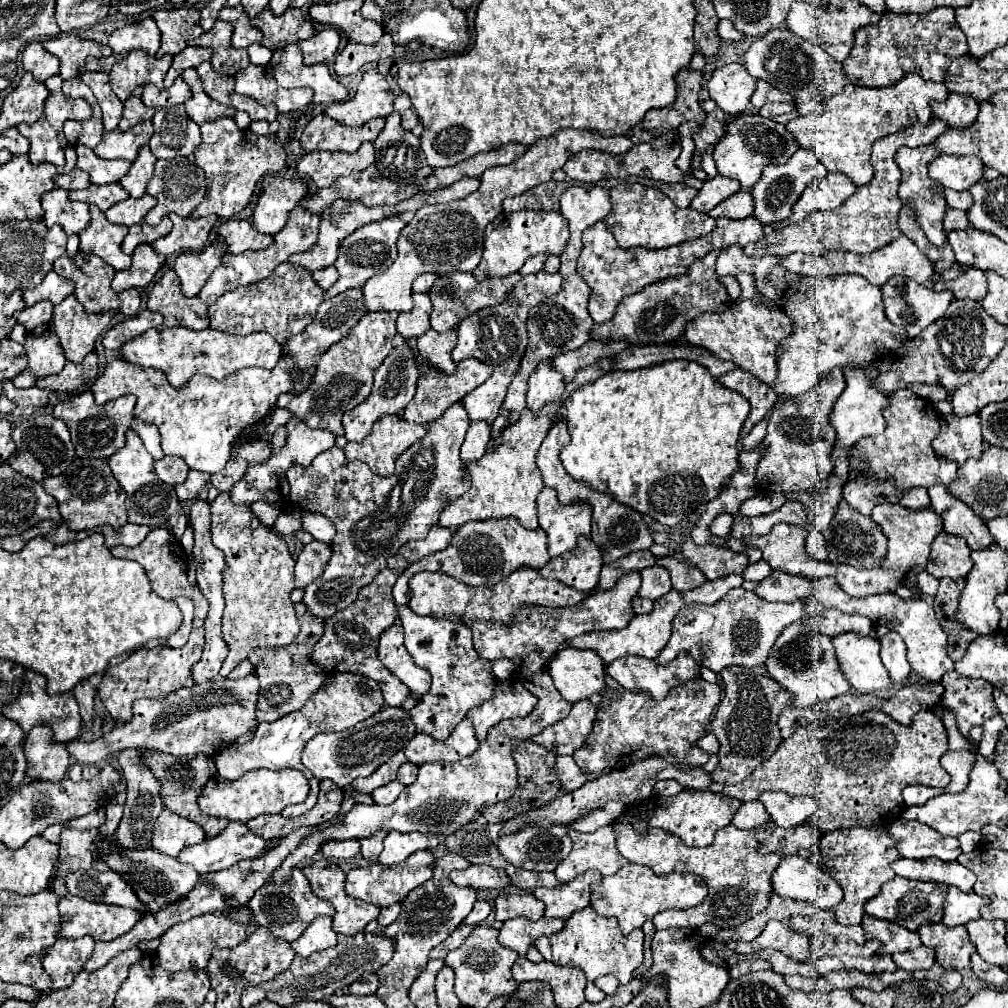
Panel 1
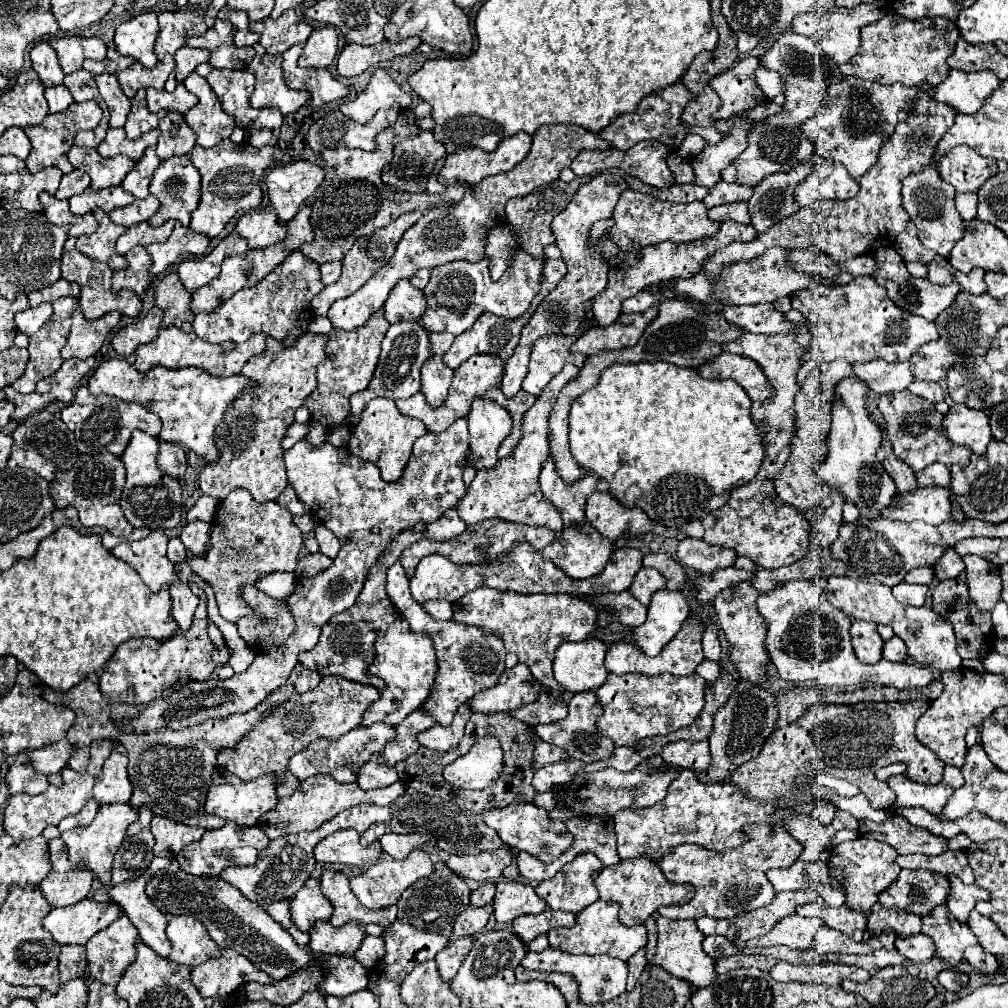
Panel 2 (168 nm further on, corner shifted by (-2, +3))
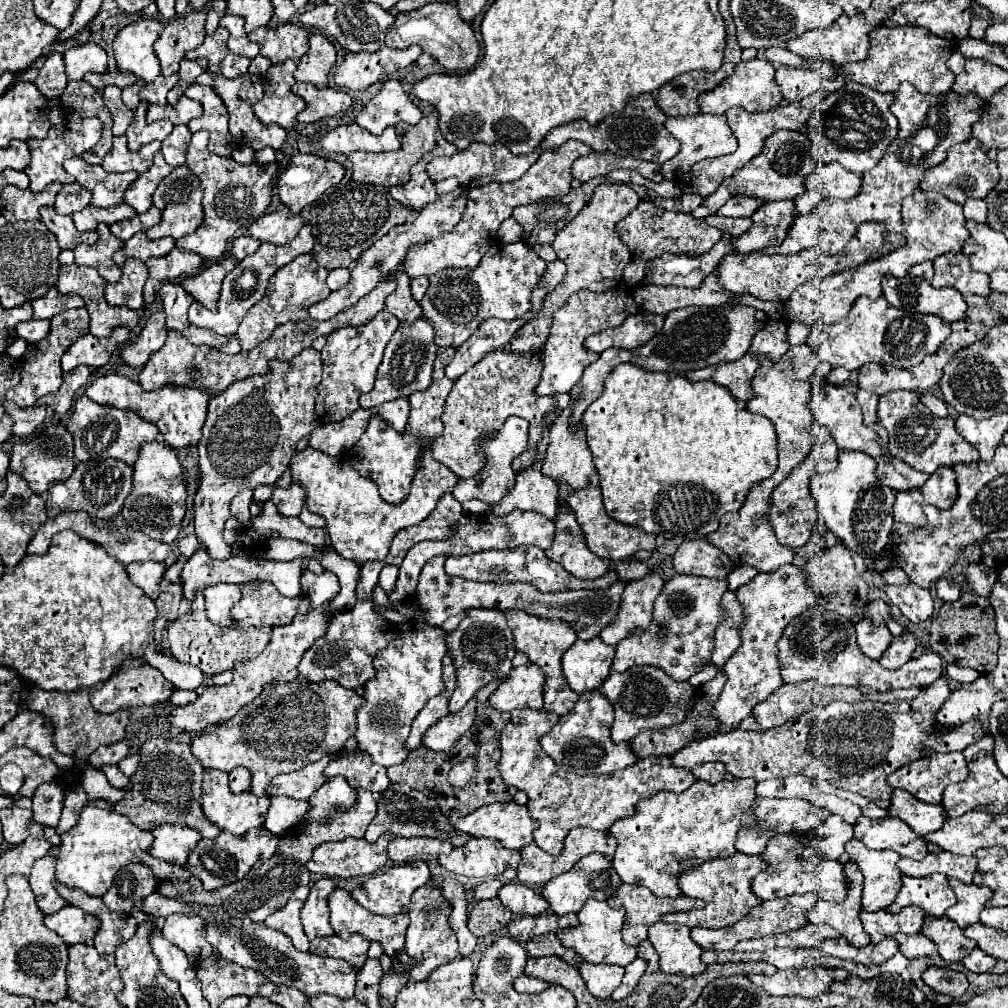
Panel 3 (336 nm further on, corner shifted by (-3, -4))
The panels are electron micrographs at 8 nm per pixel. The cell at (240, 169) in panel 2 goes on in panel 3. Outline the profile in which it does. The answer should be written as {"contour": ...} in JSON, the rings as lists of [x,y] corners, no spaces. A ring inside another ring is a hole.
{"contour":[[[198,131],[192,135],[186,165],[202,181],[204,221],[194,233],[178,239],[176,247],[198,253],[202,259],[218,259],[224,255],[228,239],[240,227],[248,227],[250,223],[254,223],[254,219],[258,219],[266,213],[266,209],[270,205],[272,185],[274,185],[274,179],[278,173],[278,163],[242,165],[242,163],[234,161],[232,157],[212,155],[204,145],[204,131]]]}

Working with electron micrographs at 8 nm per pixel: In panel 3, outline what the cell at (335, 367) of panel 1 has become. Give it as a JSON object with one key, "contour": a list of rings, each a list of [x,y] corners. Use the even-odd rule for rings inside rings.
{"contour":[[[384,309],[370,323],[362,327],[344,327],[328,335],[328,343],[320,351],[324,363],[324,375],[318,385],[318,397],[316,397],[316,415],[322,423],[342,421],[360,407],[358,397],[362,393],[372,391],[376,381],[376,369],[382,361],[382,353],[394,331],[398,329],[398,325],[400,325],[398,319],[394,319],[394,315],[390,315]]]}

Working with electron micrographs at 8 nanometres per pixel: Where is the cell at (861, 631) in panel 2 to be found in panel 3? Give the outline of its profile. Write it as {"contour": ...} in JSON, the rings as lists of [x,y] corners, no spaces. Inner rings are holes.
{"contour":[[[860,619],[854,627],[856,627],[856,639],[858,639],[860,651],[866,657],[878,661],[880,655],[886,651],[886,647],[892,641],[888,627],[874,627],[870,619]]]}

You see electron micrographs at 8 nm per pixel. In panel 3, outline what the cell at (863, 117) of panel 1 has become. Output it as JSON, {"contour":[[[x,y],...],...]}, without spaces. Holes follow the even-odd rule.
{"contour":[[[846,83],[842,89],[826,95],[818,107],[814,109],[814,113],[808,119],[808,139],[812,141],[812,157],[820,163],[840,163],[844,169],[862,175],[864,171],[868,171],[870,167],[874,167],[878,163],[878,159],[886,153],[886,145],[890,141],[896,139],[898,133],[898,121],[890,111],[890,103],[892,103],[892,93],[878,93],[866,85],[860,83]]]}

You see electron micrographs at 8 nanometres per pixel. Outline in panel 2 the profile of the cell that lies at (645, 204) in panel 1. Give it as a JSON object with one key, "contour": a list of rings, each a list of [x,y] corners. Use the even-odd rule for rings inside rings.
{"contour":[[[625,190],[613,210],[615,224],[609,230],[611,240],[621,250],[637,250],[645,248],[649,244],[659,242],[693,242],[703,240],[709,236],[715,236],[719,232],[717,222],[707,218],[707,206],[703,202],[691,202],[691,204],[673,204],[673,202],[661,202],[655,200],[651,194],[641,194],[633,190]]]}

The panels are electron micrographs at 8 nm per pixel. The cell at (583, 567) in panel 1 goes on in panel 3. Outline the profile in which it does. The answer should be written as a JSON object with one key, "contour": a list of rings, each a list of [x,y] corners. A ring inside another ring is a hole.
{"contour":[[[566,505],[558,511],[554,543],[544,553],[578,579],[598,579],[610,571],[610,559],[598,559],[598,555],[588,549],[582,527]]]}

